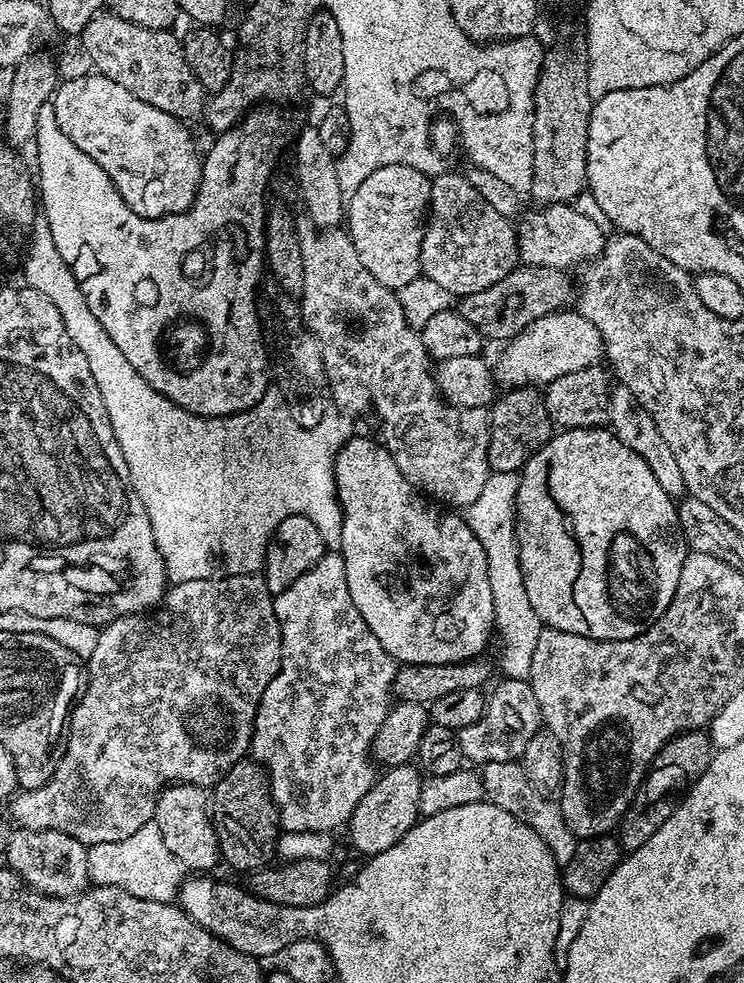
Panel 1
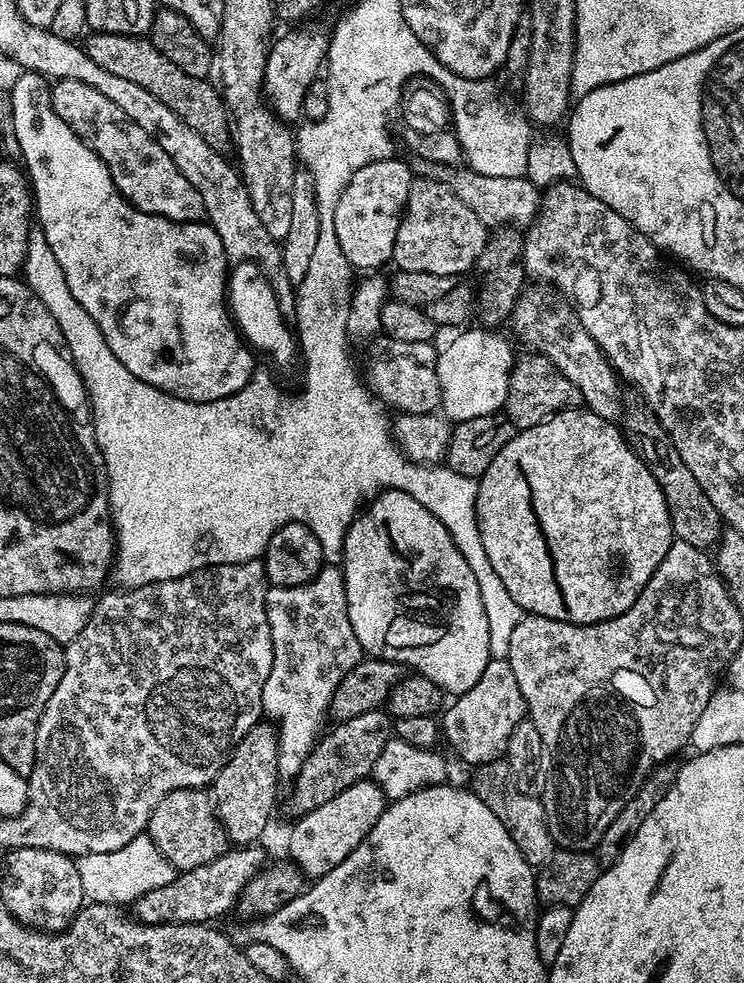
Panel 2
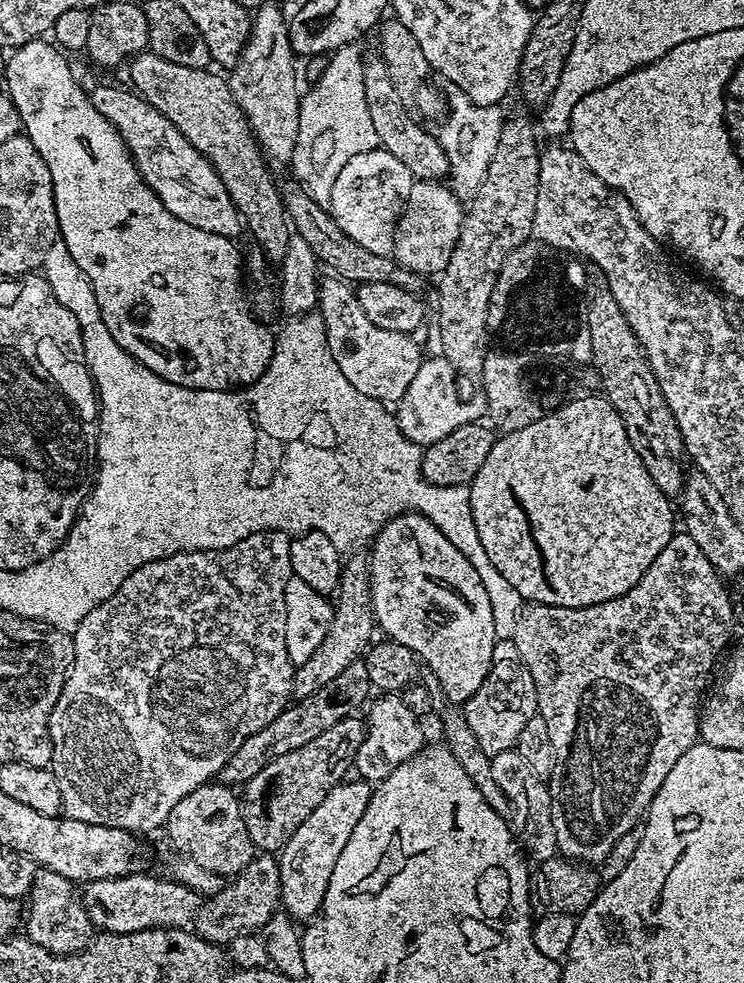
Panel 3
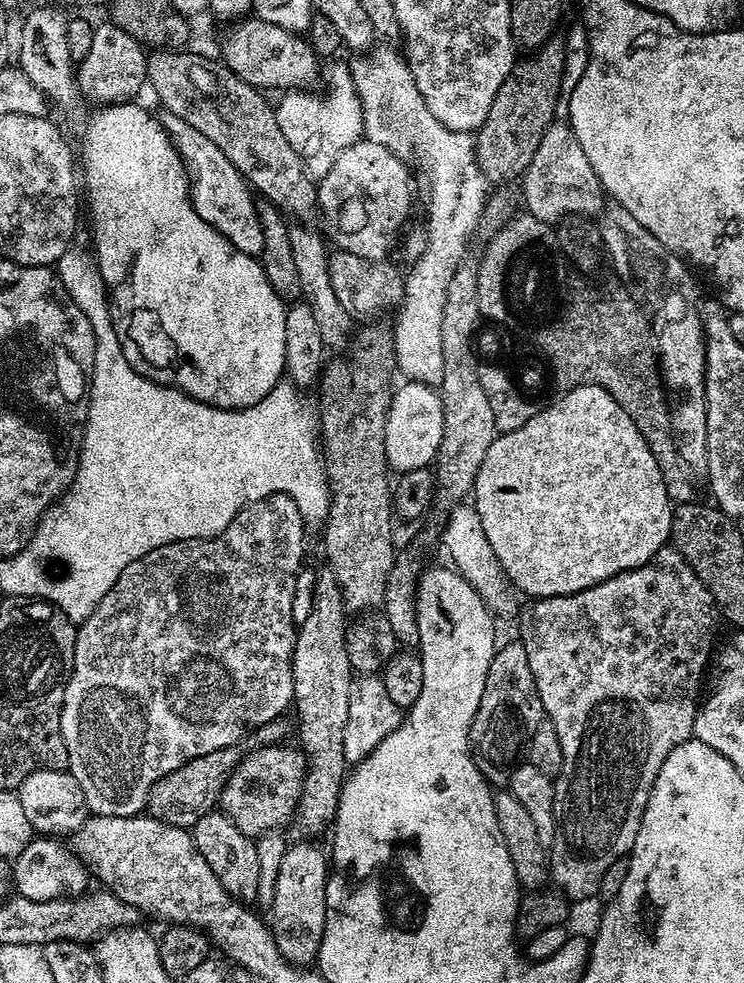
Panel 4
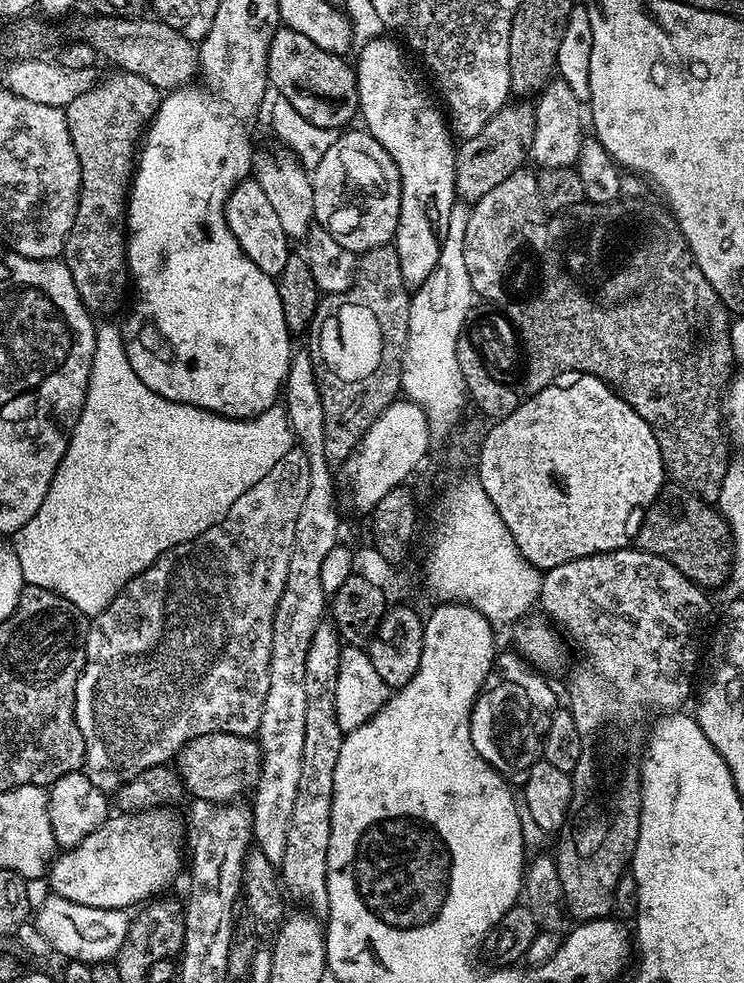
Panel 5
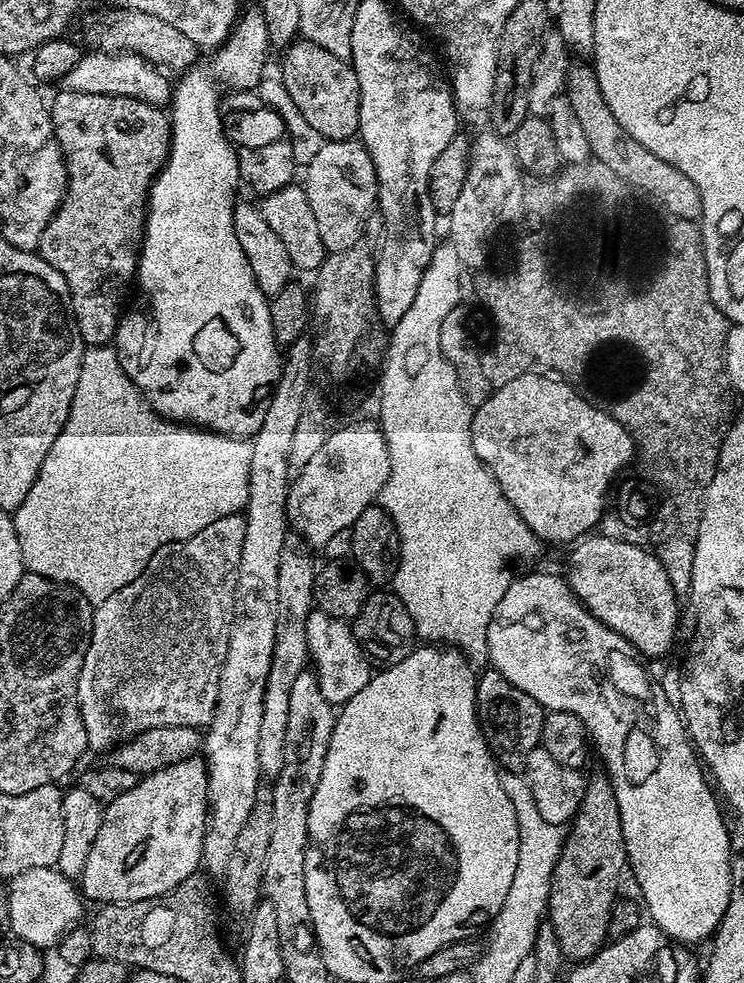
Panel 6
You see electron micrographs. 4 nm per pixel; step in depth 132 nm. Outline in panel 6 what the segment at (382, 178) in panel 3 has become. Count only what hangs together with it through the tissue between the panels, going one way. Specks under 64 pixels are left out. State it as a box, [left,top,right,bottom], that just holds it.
[308,139,377,253]

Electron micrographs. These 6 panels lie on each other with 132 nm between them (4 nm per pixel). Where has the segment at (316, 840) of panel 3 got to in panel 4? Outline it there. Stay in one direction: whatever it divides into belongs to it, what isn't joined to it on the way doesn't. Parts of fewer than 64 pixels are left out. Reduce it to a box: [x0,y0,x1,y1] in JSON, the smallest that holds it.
[270,842,330,966]

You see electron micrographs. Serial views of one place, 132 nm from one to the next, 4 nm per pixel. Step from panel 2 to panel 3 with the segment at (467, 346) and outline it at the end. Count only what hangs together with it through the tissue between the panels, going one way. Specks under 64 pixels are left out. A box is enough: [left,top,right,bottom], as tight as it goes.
[394,354,486,446]

